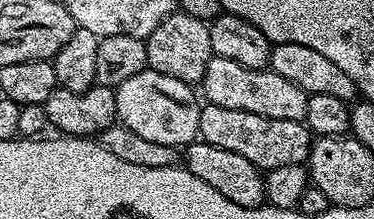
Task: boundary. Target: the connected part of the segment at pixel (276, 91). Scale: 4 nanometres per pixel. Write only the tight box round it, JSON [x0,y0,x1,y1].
[202,57,308,122]

